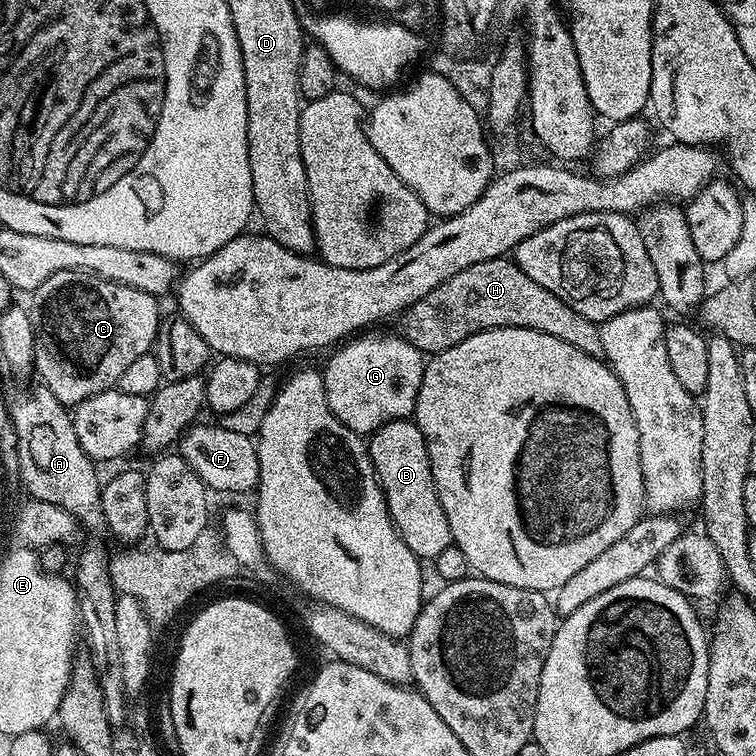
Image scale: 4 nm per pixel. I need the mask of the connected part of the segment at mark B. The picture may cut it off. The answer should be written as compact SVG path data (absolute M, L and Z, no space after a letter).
M415 419L395 420L371 433L367 446L376 467L376 479L380 481L380 489L388 503L388 512L400 536L421 561L435 561L446 546L453 544L452 531L432 477L428 442L422 430Z

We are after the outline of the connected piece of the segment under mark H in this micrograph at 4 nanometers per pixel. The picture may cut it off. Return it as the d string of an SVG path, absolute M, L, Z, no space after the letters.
M500 257L488 259L486 262L475 263L468 266L459 274L454 274L441 286L436 286L425 298L411 305L403 315L405 339L411 341L421 352L435 355L437 352L444 352L450 346L454 346L476 333L492 329L492 324L502 327L524 327L534 329L558 339L568 342L574 346L583 347L586 339L590 337L590 324L584 316L573 310L572 306L560 300L553 292L546 290L521 270L520 265L513 259Z

